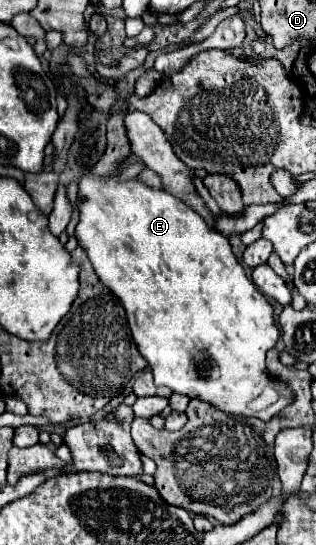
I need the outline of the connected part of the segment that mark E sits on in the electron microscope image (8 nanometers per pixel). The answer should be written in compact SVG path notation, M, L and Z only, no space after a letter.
M85 131L79 143L81 147L75 159L83 169L77 193L79 223L75 227L75 237L93 263L99 281L127 311L133 341L149 363L155 383L191 399L209 401L227 413L269 421L293 399L291 389L265 367L265 355L277 343L279 329L273 321L273 307L247 279L231 251L229 239L213 227L207 227L203 217L181 199L157 191L137 177L121 181L121 167L109 177L93 175L87 169L87 161L97 151L97 131Z

